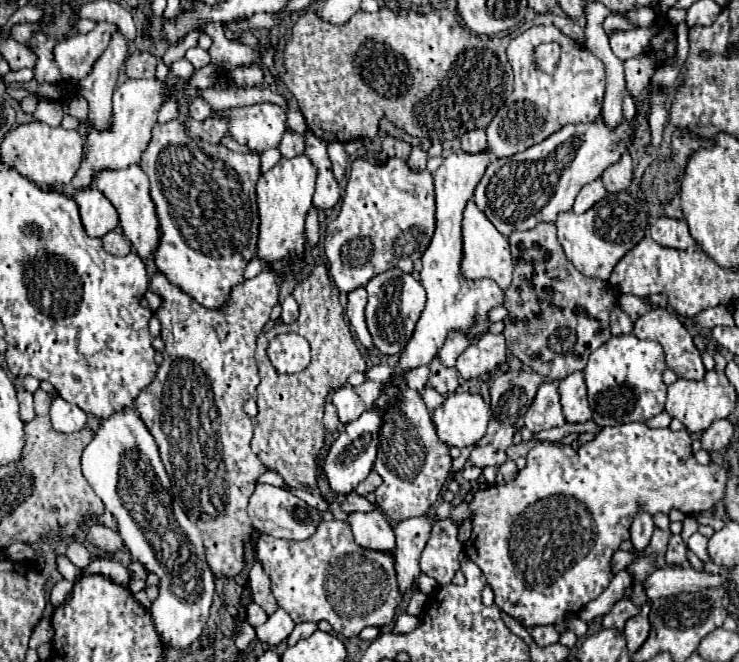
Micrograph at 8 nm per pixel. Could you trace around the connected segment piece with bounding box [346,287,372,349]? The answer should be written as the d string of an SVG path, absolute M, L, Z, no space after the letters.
M358 287L354 291L350 291L346 295L346 317L350 319L350 325L354 327L360 343L370 349L372 347L372 337L366 329L366 323L364 323L364 307L366 307L366 291L364 287Z

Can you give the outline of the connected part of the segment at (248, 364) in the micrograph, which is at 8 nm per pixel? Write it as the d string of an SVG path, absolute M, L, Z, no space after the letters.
M268 267L254 279L236 285L230 297L218 309L206 309L190 295L186 295L180 287L172 285L164 273L154 273L150 277L150 289L162 299L162 305L158 307L156 315L162 325L160 337L166 349L162 353L164 361L158 367L156 377L138 395L136 409L158 443L162 463L174 487L174 497L182 501L184 513L202 533L206 561L216 577L230 577L242 571L244 541L250 539L250 535L254 533L250 517L246 515L246 505L258 477L266 469L250 451L254 425L250 417L242 411L242 403L250 399L250 393L260 383L260 373L254 361L256 335L261 333L270 321L270 313L278 305L280 283L282 275Z

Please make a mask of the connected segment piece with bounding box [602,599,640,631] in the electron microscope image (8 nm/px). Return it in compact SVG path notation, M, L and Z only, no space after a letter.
M622 599L622 601L618 601L618 603L610 609L610 613L604 615L602 625L604 625L604 627L610 627L610 629L622 631L624 625L626 625L626 621L628 621L630 617L634 617L638 611L640 611L638 605L634 605L632 601Z

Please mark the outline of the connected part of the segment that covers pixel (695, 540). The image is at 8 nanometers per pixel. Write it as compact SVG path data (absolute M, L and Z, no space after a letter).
M694 533L690 539L688 539L688 547L702 559L702 561L710 561L710 555L708 555L708 539L700 533Z

